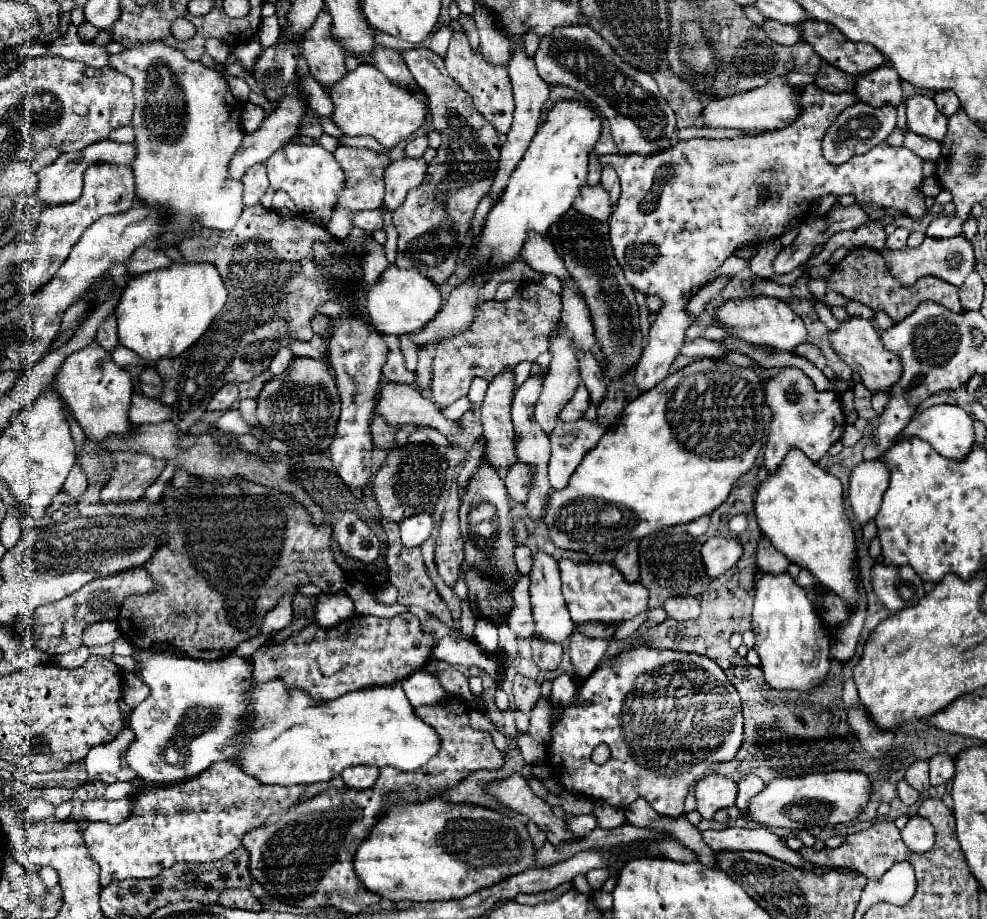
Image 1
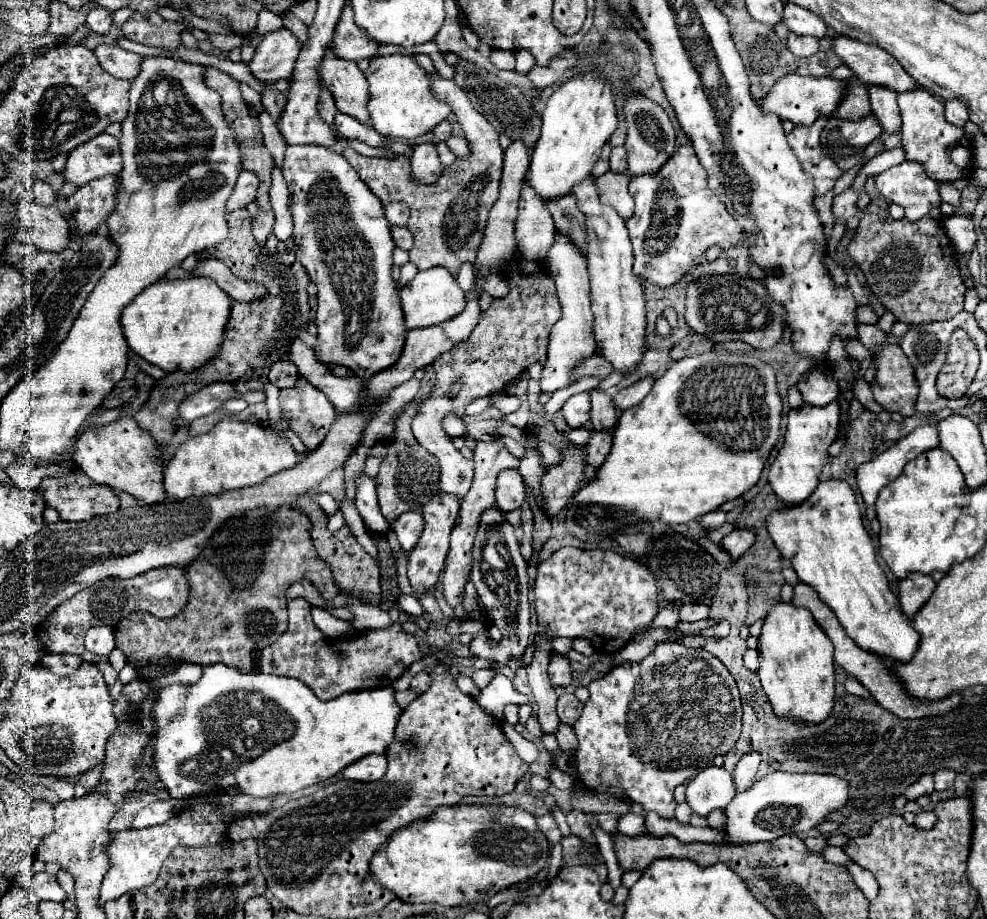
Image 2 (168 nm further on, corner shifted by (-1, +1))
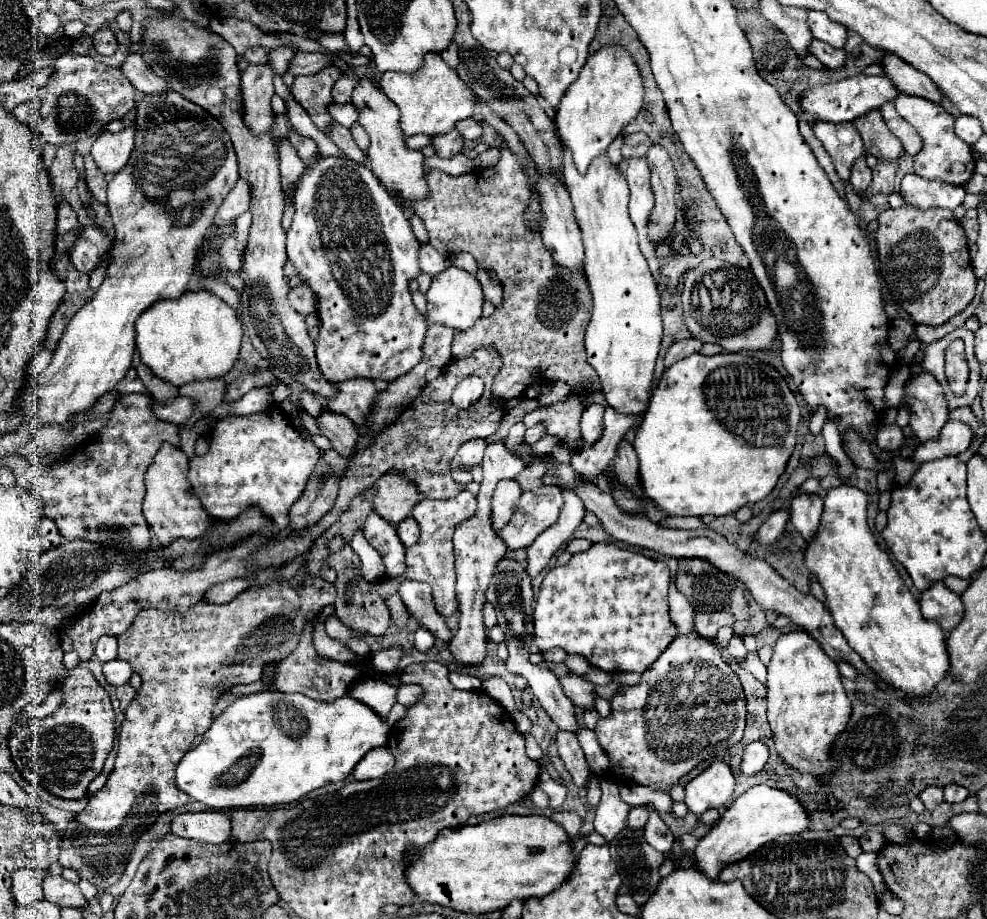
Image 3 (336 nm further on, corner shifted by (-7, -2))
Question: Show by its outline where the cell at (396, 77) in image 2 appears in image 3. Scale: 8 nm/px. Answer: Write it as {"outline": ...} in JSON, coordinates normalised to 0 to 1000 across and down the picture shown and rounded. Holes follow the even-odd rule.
{"outline":[[[433,58],[431,71],[425,77],[420,77],[416,82],[392,77],[384,84],[384,90],[390,99],[390,103],[404,116],[406,140],[412,149],[422,147],[422,145],[447,147],[447,145],[457,143],[463,132],[479,125],[481,110],[483,110],[477,95],[473,90],[469,90],[465,86],[463,77],[457,75],[443,58]]]}

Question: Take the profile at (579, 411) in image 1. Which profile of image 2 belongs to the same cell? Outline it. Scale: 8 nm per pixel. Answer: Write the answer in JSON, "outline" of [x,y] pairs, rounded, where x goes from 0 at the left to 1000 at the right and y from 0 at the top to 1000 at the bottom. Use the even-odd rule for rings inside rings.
{"outline":[[[597,427],[579,431],[570,442],[570,455],[576,466],[587,466],[597,459]]]}

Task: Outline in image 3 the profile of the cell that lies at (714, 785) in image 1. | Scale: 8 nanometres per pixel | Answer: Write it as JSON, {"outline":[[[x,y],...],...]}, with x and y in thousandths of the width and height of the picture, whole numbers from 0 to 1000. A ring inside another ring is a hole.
{"outline":[[[735,828],[720,830],[712,841],[694,854],[694,876],[700,885],[710,887],[716,880],[728,880],[743,865],[745,845]]]}

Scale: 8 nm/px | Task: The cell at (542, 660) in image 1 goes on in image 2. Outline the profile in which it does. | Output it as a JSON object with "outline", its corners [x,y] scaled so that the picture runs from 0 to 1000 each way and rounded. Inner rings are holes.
{"outline":[[[560,709],[560,714],[558,714],[556,738],[558,738],[560,746],[574,746],[574,744],[579,744],[576,718],[570,712],[566,712],[566,709]]]}

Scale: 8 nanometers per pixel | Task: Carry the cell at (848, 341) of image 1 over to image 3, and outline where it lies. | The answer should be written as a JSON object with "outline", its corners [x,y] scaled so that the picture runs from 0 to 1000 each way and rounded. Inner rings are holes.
{"outline":[[[943,406],[925,408],[917,419],[917,439],[923,441],[923,467],[927,476],[937,482],[953,473],[955,462],[961,458],[961,443],[957,423]]]}

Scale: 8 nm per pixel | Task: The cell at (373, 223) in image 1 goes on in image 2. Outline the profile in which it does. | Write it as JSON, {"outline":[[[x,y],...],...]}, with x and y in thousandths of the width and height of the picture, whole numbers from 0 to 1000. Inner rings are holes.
{"outline":[[[396,246],[396,257],[400,261],[400,266],[408,272],[414,272],[416,268],[416,252],[412,248],[406,248],[406,246]]]}

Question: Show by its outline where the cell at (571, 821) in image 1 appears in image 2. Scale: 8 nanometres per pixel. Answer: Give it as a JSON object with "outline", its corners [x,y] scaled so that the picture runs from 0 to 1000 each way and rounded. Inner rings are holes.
{"outline":[[[607,886],[607,890],[605,890],[605,894],[607,894],[607,899],[613,903],[613,905],[617,905],[617,908],[623,908],[625,905],[625,890],[627,888],[623,888],[623,886]]]}

